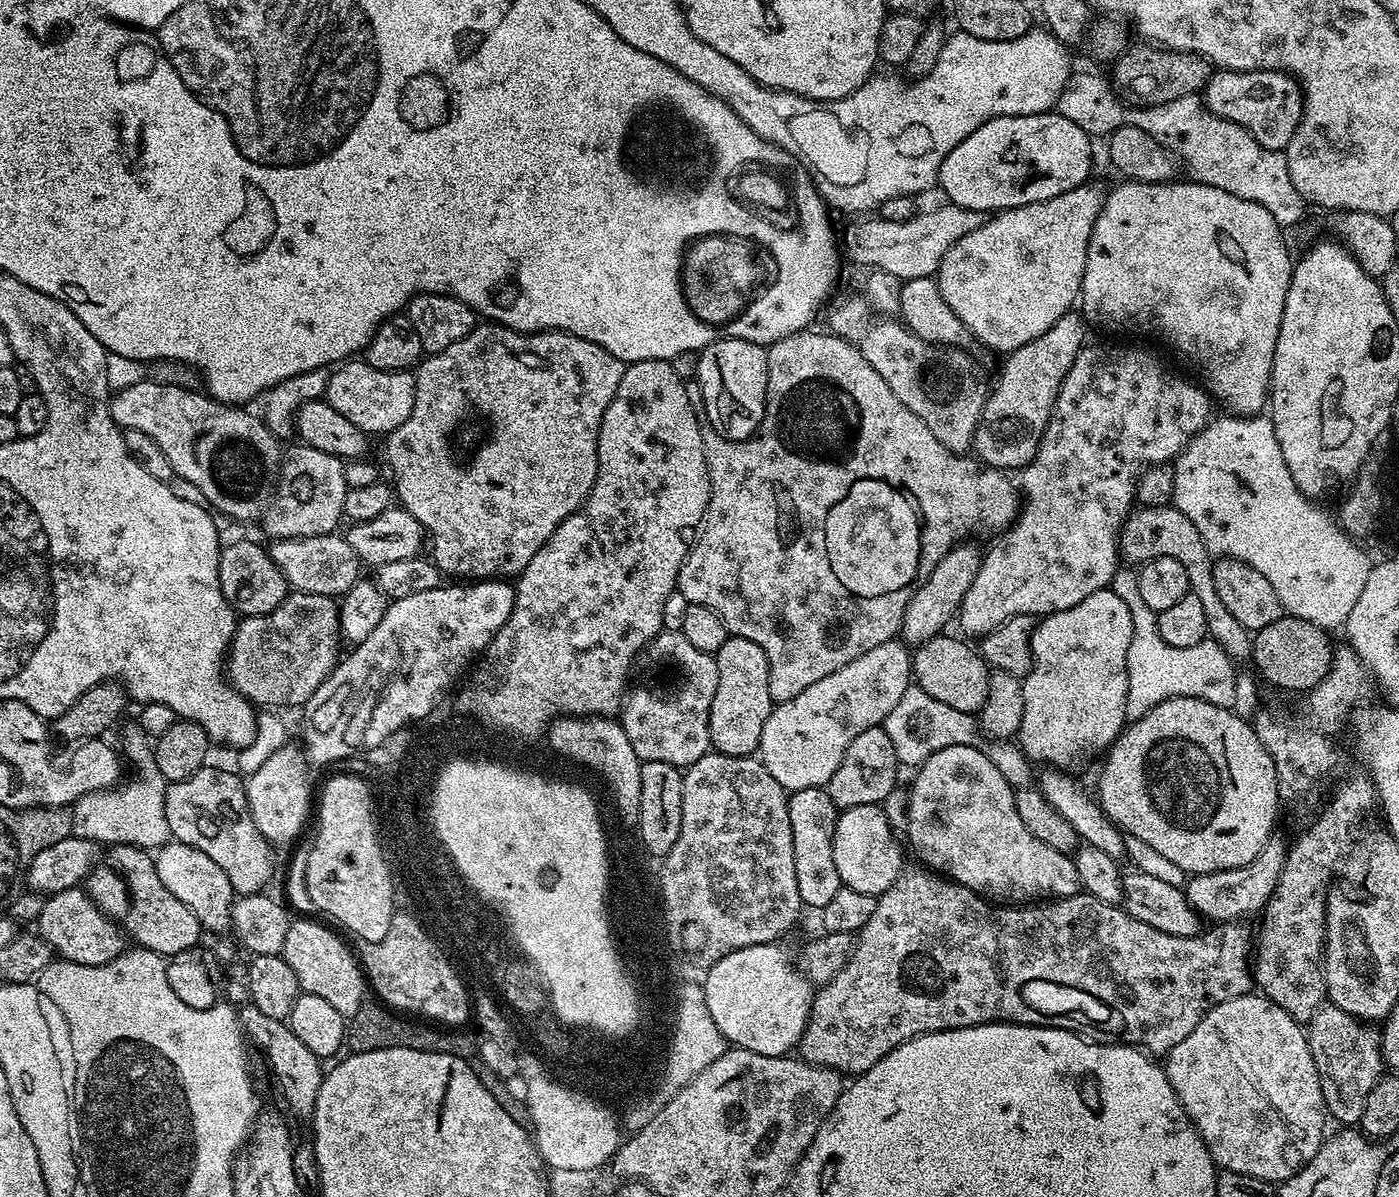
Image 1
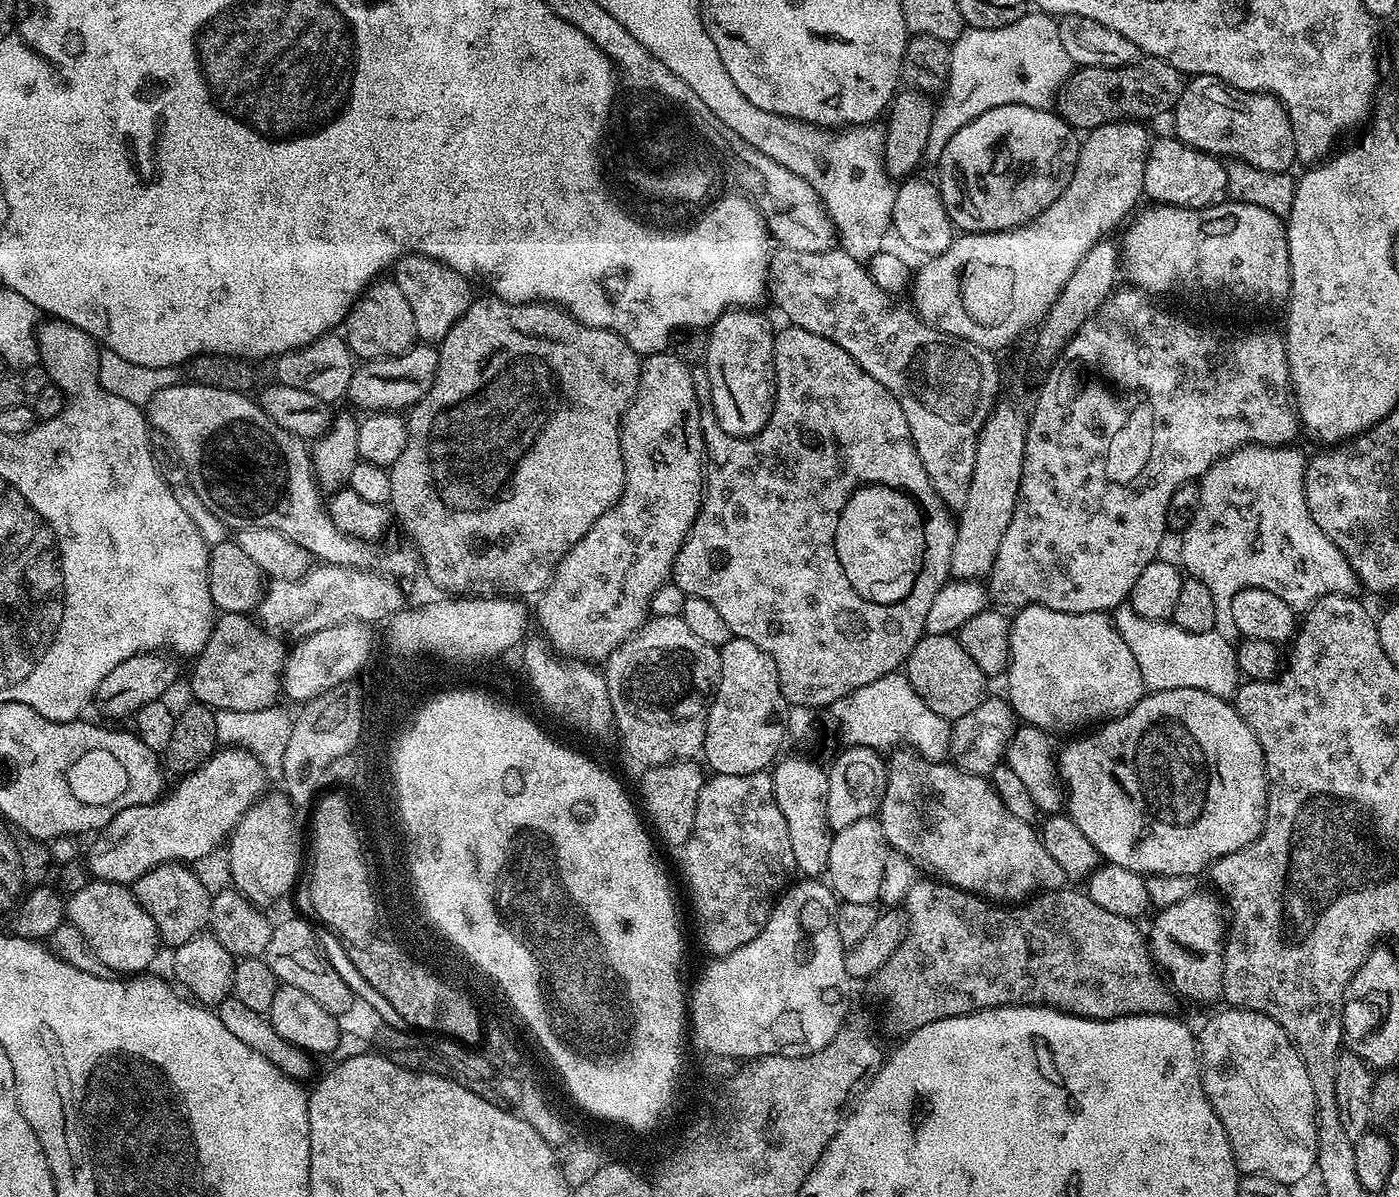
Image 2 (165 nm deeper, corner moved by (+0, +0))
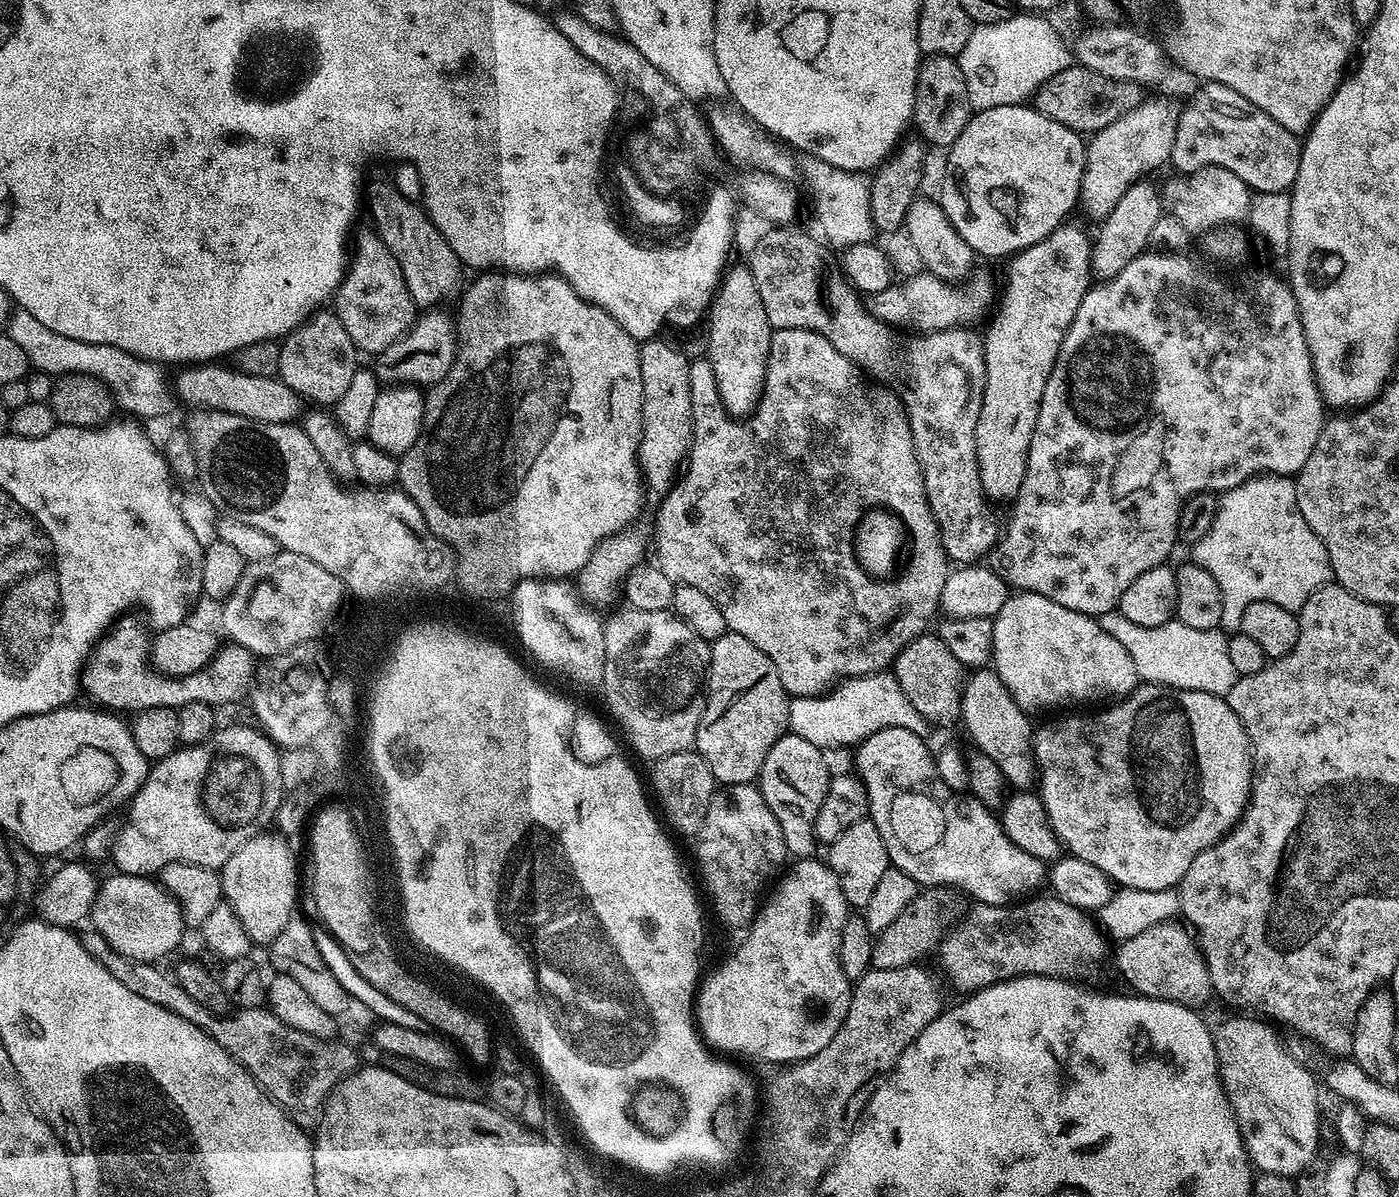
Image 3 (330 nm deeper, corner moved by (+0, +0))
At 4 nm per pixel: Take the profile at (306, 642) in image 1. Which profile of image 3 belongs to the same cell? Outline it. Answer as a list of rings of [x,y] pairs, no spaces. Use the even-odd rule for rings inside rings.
[[[124,614],[120,621],[97,642],[80,672],[80,684],[84,692],[89,696],[93,705],[107,710],[113,714],[135,714],[145,712],[151,708],[181,708],[186,702],[206,702],[213,706],[220,704],[232,704],[240,695],[249,691],[254,675],[254,657],[247,652],[241,644],[229,643],[221,647],[216,656],[204,667],[189,676],[166,676],[163,672],[157,672],[152,664],[150,655],[150,632],[147,632],[132,616]]]

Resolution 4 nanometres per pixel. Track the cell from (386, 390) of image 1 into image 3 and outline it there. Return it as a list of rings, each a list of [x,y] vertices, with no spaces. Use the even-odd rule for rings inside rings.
[[[428,310],[417,315],[411,328],[384,352],[375,357],[374,371],[381,381],[396,386],[431,386],[436,384],[456,361],[458,341],[456,326],[451,315],[440,310]]]

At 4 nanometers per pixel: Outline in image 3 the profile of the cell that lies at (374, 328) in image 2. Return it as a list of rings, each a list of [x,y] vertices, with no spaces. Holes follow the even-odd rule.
[[[365,226],[358,232],[350,248],[344,278],[334,293],[334,311],[342,326],[346,326],[350,342],[354,342],[361,353],[379,354],[412,327],[418,309],[410,298],[410,290],[406,290],[406,278],[402,266],[398,266],[398,258],[390,254],[380,235],[371,227]]]

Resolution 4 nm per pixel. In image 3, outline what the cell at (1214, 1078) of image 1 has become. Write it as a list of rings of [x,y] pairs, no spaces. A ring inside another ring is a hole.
[[[1248,1018],[1228,1020],[1220,1029],[1218,1027],[1215,1029],[1214,1039],[1216,1042],[1216,1060],[1220,1063],[1220,1081],[1224,1083],[1224,1092],[1227,1094],[1230,1106],[1236,1115],[1236,1121],[1240,1127],[1240,1133],[1248,1151],[1248,1159],[1251,1160],[1253,1169],[1259,1170],[1260,1172],[1269,1172],[1270,1174],[1295,1178],[1311,1160],[1317,1159],[1318,1156],[1316,1147],[1320,1144],[1320,1096],[1316,1093],[1316,1084],[1318,1088],[1317,1077],[1315,1080],[1308,1066],[1305,1066],[1288,1051],[1285,1041],[1283,1039],[1279,1040],[1276,1037],[1274,1029],[1266,1024],[1262,1024],[1258,1020],[1250,1020]]]

